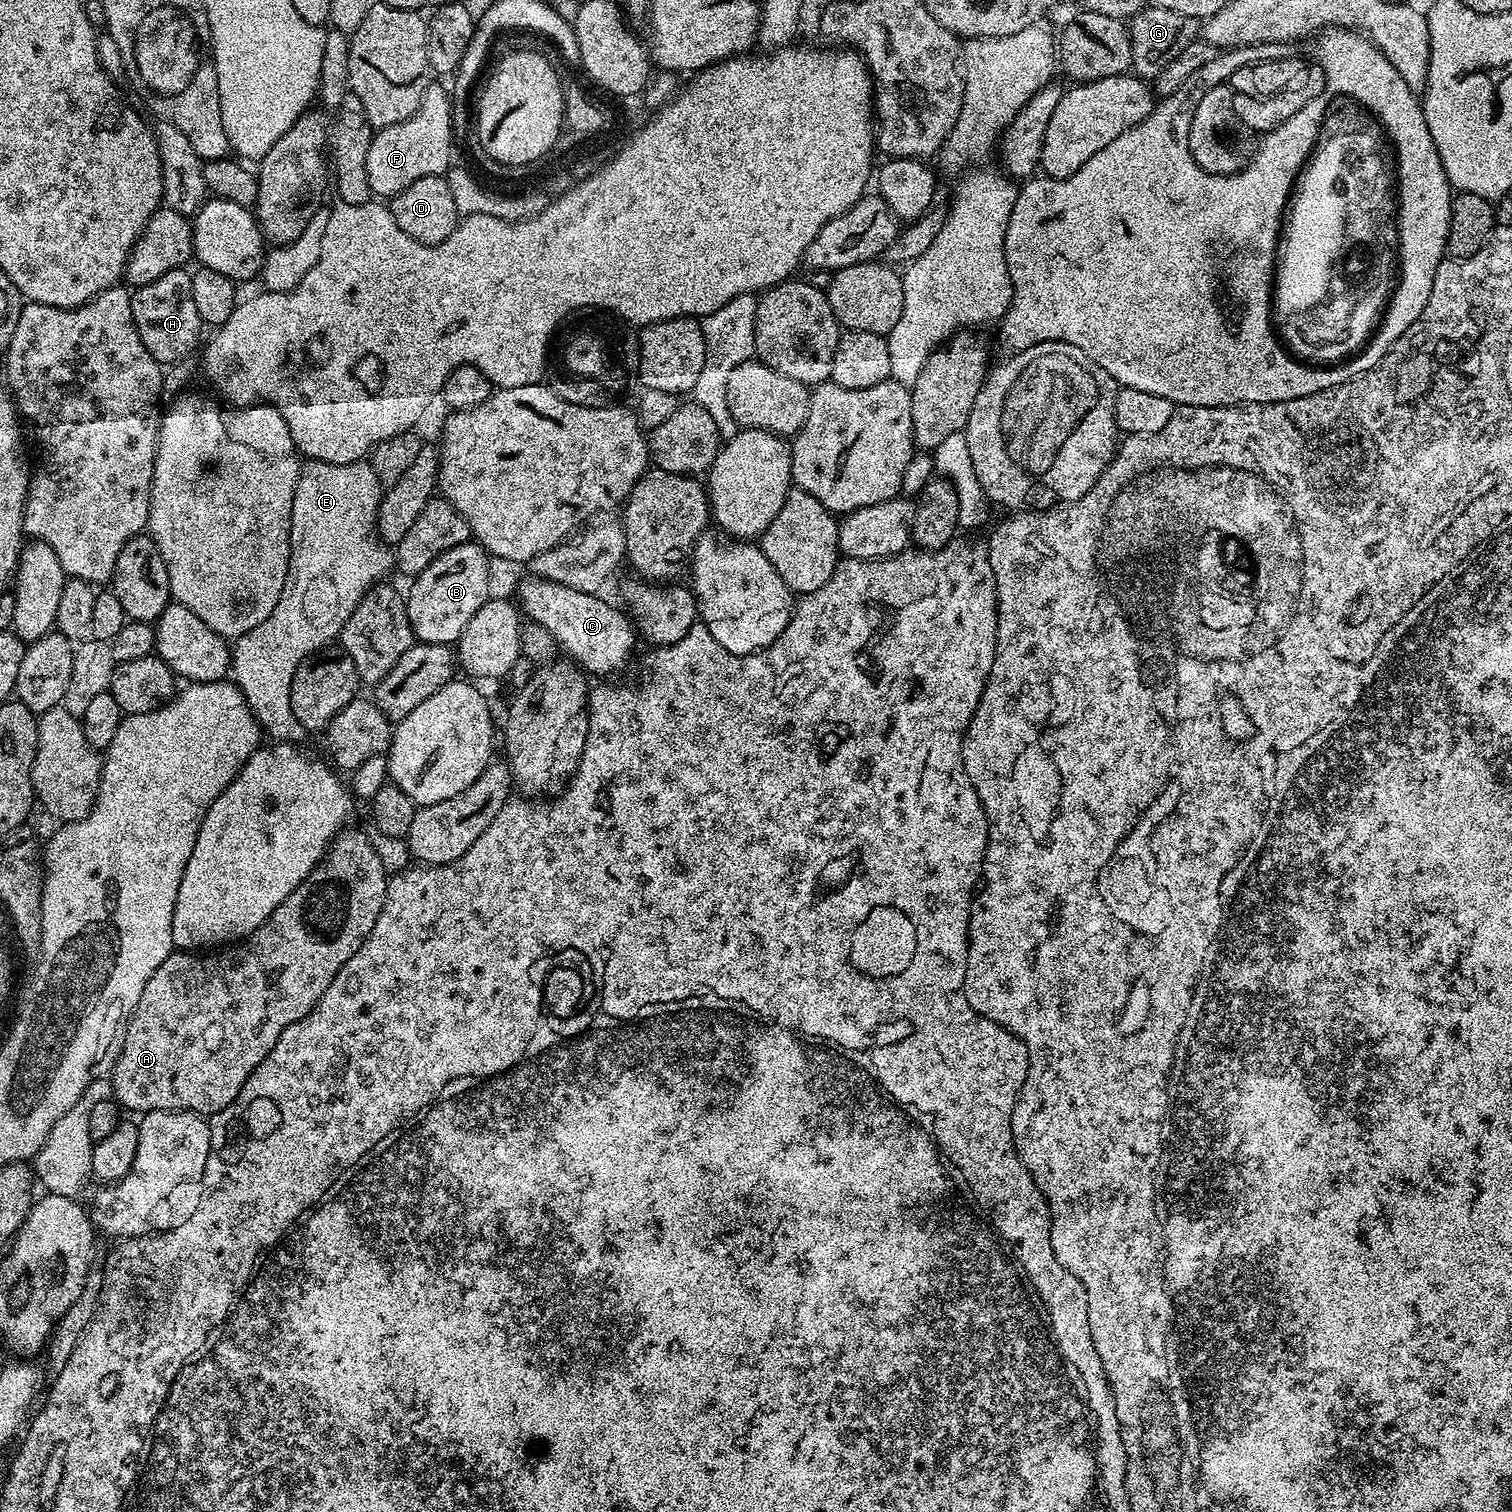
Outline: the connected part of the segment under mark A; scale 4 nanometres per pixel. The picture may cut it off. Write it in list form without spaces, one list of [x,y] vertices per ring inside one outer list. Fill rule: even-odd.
[[[341,831],[340,835],[333,840],[328,853],[318,862],[315,870],[298,885],[294,894],[290,894],[286,902],[282,902],[282,906],[278,906],[278,910],[274,910],[274,914],[270,914],[270,918],[266,918],[266,922],[262,922],[262,926],[258,926],[250,935],[215,954],[193,954],[188,950],[174,950],[166,958],[166,962],[162,962],[162,966],[154,970],[150,982],[146,982],[138,1006],[128,1017],[128,1023],[122,1033],[122,1043],[114,1056],[110,1073],[113,1092],[111,1095],[121,1109],[128,1111],[129,1108],[130,1111],[136,1112],[135,1114],[154,1110],[170,1110],[171,1112],[198,1112],[205,1118],[212,1117],[216,1112],[230,1106],[234,1098],[238,1098],[246,1078],[250,1078],[250,1074],[263,1062],[266,1054],[274,1050],[282,1030],[286,1030],[286,1026],[298,1022],[306,1014],[310,1014],[310,1010],[314,1010],[322,994],[326,994],[328,988],[336,983],[338,970],[342,970],[342,966],[350,962],[350,958],[359,950],[362,942],[366,942],[370,930],[374,930],[374,922],[378,922],[378,914],[382,914],[382,906],[386,902],[388,893],[389,873],[384,872],[384,864],[380,861],[380,856],[376,853],[371,838],[364,832],[348,831]]]

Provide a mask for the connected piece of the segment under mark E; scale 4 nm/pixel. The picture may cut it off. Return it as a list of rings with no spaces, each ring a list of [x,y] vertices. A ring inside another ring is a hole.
[[[301,463],[292,503],[292,560],[286,586],[282,586],[274,614],[254,630],[235,637],[230,648],[231,679],[248,699],[261,729],[267,735],[269,732],[273,741],[305,739],[304,727],[290,710],[290,682],[294,682],[296,667],[323,653],[327,649],[324,647],[339,637],[350,614],[393,567],[393,553],[377,533],[381,497],[382,485],[371,463]]]

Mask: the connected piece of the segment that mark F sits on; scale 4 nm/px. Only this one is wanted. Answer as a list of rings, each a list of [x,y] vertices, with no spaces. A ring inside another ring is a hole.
[[[440,82],[429,83],[428,89],[422,94],[422,102],[418,106],[418,110],[414,110],[414,114],[410,118],[406,118],[402,122],[398,122],[389,128],[381,128],[375,133],[370,142],[370,154],[366,154],[366,178],[370,178],[370,190],[377,196],[385,196],[391,198],[396,193],[406,190],[406,186],[410,186],[410,182],[418,182],[418,178],[426,178],[427,176],[444,176],[449,171],[452,160],[452,132],[454,133],[454,125],[452,122],[452,97],[447,87],[436,84]]]

